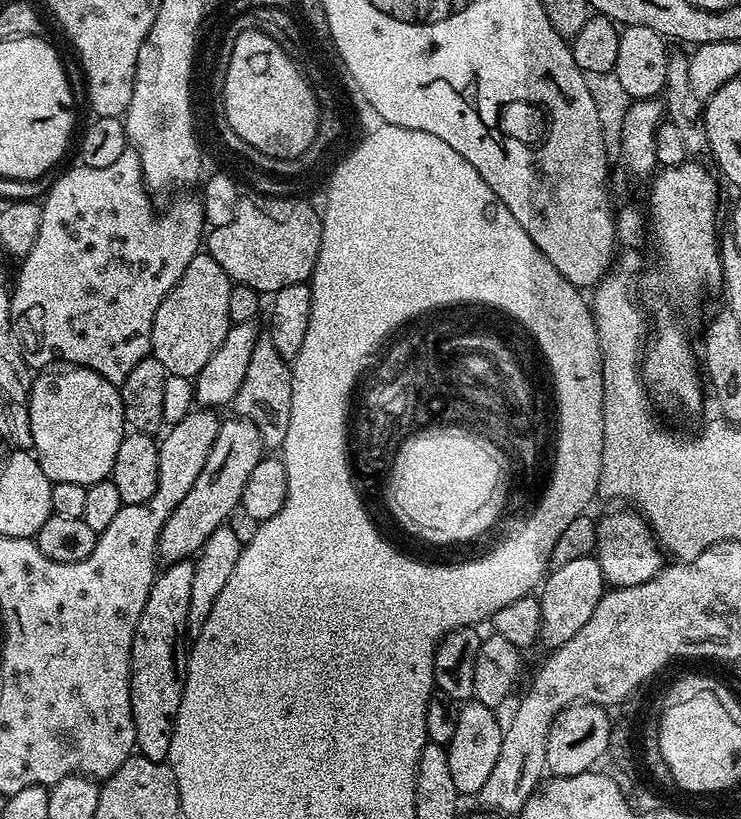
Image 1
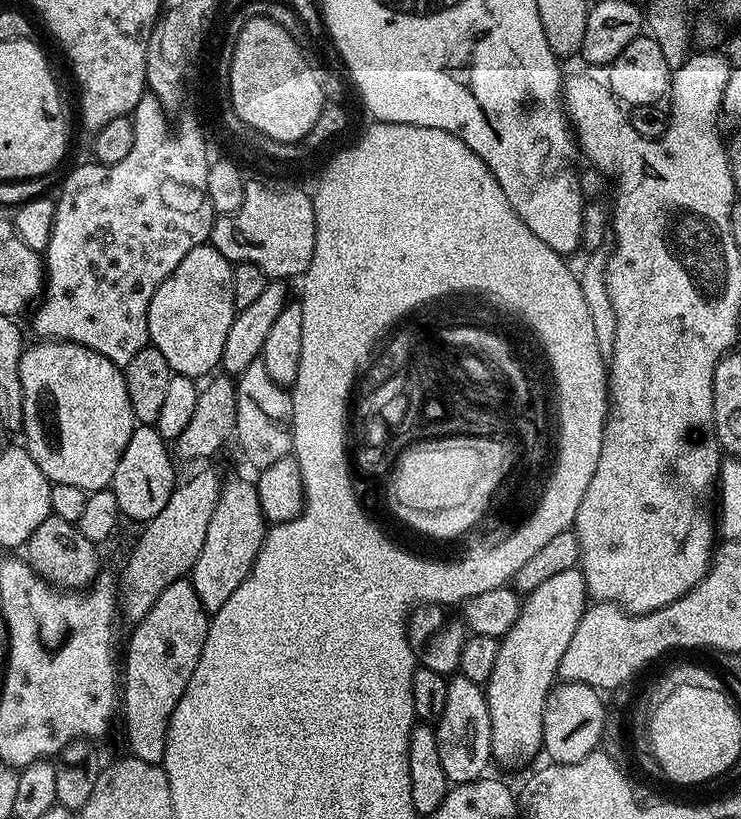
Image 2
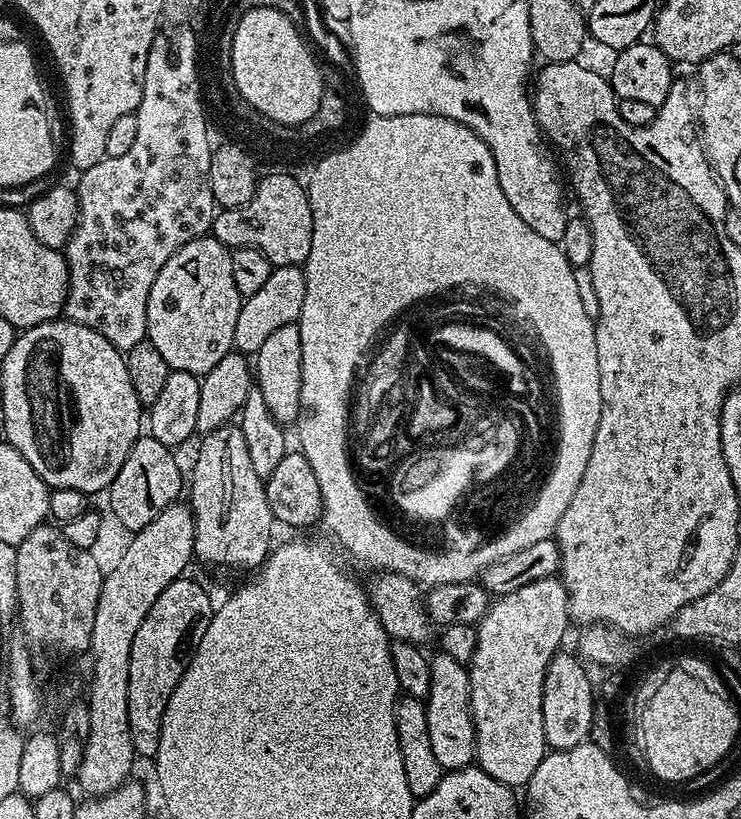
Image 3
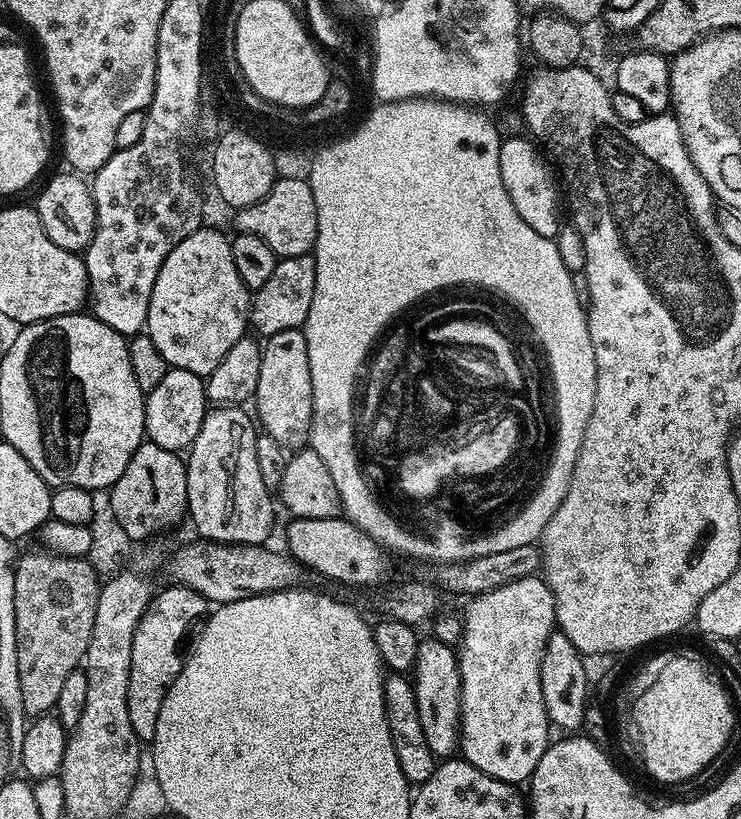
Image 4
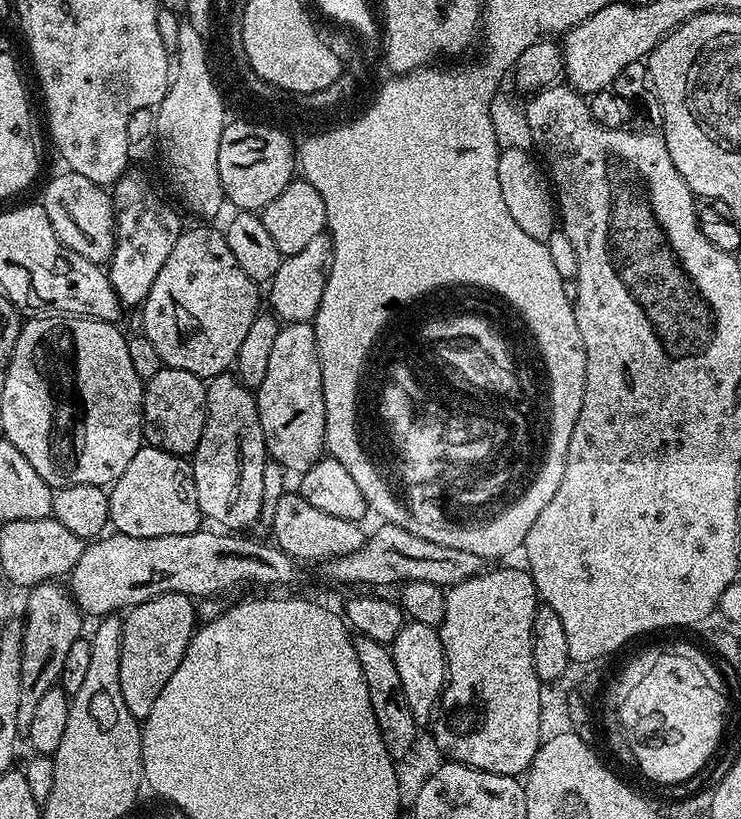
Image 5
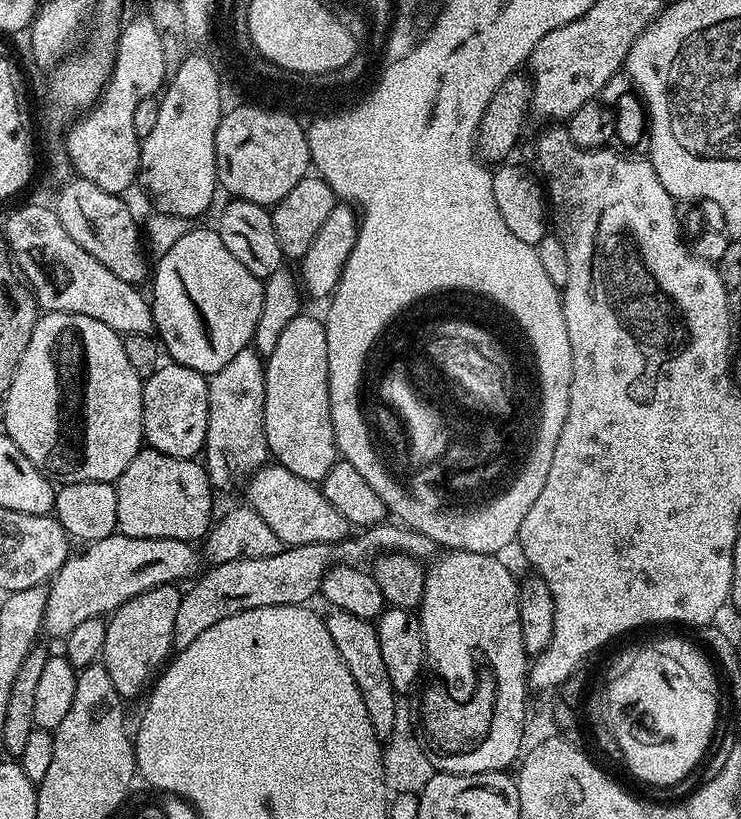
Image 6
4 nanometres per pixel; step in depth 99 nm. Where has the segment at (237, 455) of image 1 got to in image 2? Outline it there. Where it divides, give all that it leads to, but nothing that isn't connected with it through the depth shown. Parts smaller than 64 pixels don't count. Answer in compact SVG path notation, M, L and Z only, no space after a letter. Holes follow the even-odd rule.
M200 472L181 483L170 494L170 502L158 510L153 520L143 525L144 533L136 540L136 546L124 566L122 580L122 616L135 622L143 618L154 606L158 594L176 580L185 579L191 573L194 562L206 542L206 530L210 527L210 514L220 497L222 476L216 472Z

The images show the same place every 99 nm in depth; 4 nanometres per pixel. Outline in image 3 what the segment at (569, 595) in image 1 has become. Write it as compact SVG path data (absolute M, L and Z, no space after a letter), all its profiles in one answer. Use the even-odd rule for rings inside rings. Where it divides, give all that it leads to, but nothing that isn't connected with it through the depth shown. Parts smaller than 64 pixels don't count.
M549 578L530 582L522 590L514 590L514 594L495 597L476 628L476 649L468 668L476 731L475 763L498 782L527 785L546 755L542 726L546 666L550 666L563 645L560 643L568 632L568 624L564 581Z

